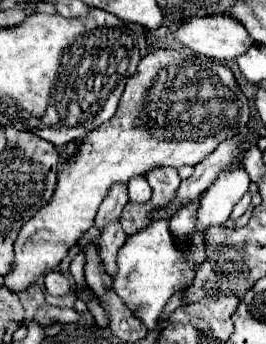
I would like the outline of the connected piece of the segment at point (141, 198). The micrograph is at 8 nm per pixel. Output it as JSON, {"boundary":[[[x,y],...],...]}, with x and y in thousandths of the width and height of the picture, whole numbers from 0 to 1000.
{"boundary":[[[500,517],[485,523],[485,587],[515,587],[515,593],[545,593],[568,581],[568,547],[553,535],[553,523],[530,517]]]}

